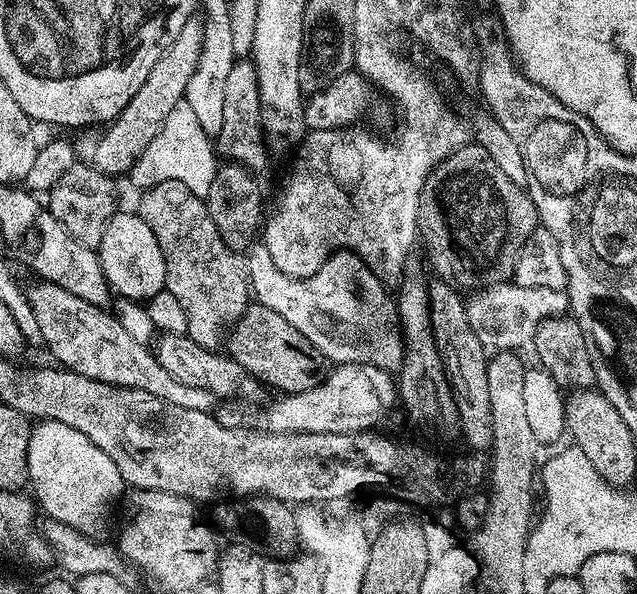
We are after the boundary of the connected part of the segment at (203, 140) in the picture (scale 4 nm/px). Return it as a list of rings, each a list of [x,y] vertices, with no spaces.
[[[182,102],[171,110],[171,114],[167,114],[159,134],[151,138],[151,142],[135,161],[127,176],[128,179],[133,179],[137,190],[150,188],[159,182],[178,180],[180,184],[187,186],[187,190],[191,190],[191,194],[205,198],[209,195],[211,182],[215,178],[218,167],[219,160],[215,155],[214,141],[203,130],[203,126],[199,126],[191,106]]]

